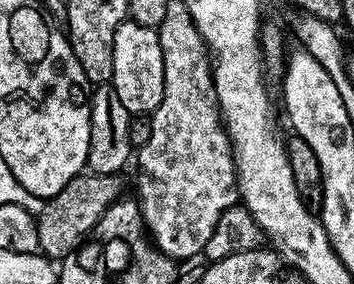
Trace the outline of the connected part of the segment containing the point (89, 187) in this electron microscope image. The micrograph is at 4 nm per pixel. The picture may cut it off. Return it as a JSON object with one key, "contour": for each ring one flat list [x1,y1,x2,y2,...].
{"contour":[[78,174,57,196,42,203,43,211,37,214,37,240,39,250,52,260,62,260,74,254,101,216,124,193,122,177,119,174]]}

